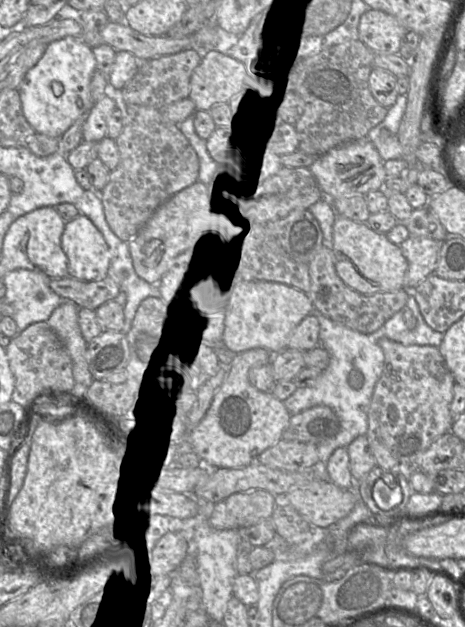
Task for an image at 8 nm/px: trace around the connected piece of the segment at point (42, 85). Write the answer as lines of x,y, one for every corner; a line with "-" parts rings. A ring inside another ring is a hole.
65,37
47,46
42,58
27,72
18,88
23,114
36,133
60,138
82,114
90,111
93,107
90,82
95,71
96,58
93,48
81,38

